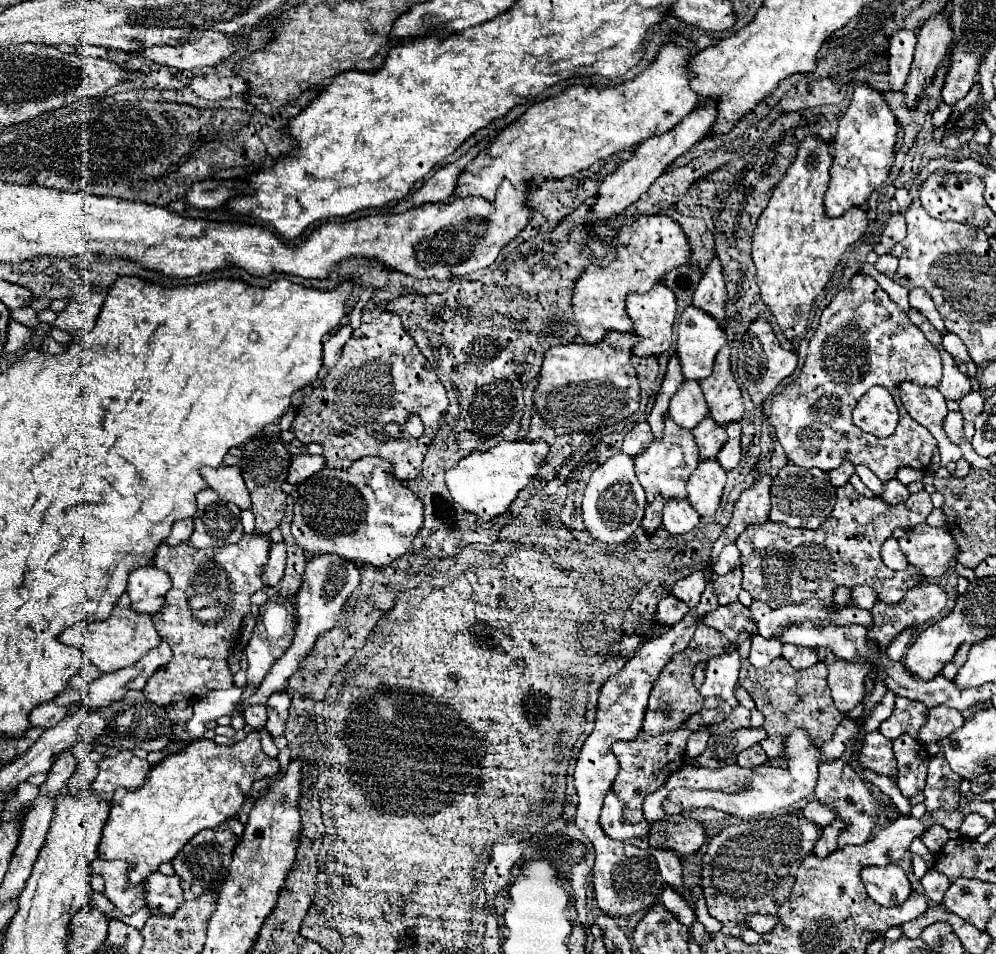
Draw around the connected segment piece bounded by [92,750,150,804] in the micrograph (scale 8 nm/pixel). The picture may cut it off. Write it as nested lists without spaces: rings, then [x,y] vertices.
[[[122,750],[116,756],[98,762],[98,776],[92,784],[92,792],[110,804],[118,786],[134,788],[144,784],[148,770],[150,764],[146,760],[138,758],[138,766],[136,766],[136,758],[132,756],[132,752]]]

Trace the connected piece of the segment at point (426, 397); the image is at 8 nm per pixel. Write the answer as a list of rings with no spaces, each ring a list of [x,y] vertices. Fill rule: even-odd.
[[[368,302],[368,308],[374,314],[362,316],[362,326],[354,330],[354,336],[344,344],[338,366],[334,366],[320,386],[306,396],[306,404],[298,408],[290,430],[300,442],[316,442],[324,448],[326,468],[348,468],[348,464],[364,456],[380,456],[390,460],[396,480],[412,480],[416,478],[416,460],[424,458],[434,430],[438,430],[436,420],[444,420],[448,408],[446,390],[416,342],[402,328],[400,318],[378,310],[372,302]],[[410,414],[418,414],[424,428],[432,428],[432,432],[424,432],[418,440],[408,434],[400,438],[384,434],[384,424],[394,422],[404,426]],[[368,430],[378,430],[384,440],[380,442]]]

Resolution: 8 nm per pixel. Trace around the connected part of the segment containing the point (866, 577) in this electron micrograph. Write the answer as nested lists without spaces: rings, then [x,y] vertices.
[[[848,482],[836,490],[836,506],[828,520],[818,528],[818,530],[804,530],[804,528],[788,528],[784,524],[752,524],[748,526],[736,540],[736,546],[742,554],[742,588],[750,592],[754,600],[762,600],[770,608],[782,608],[788,604],[800,604],[800,600],[824,600],[824,604],[832,604],[832,592],[838,586],[872,586],[878,594],[878,600],[886,604],[896,604],[904,598],[906,590],[916,586],[922,576],[914,568],[906,570],[890,570],[882,560],[880,560],[880,548],[884,540],[896,530],[896,528],[906,528],[906,526],[916,526],[926,522],[926,518],[932,514],[934,506],[930,502],[930,494],[926,490],[920,490],[918,494],[910,494],[906,502],[890,506],[880,498],[866,498],[856,492],[856,488]]]

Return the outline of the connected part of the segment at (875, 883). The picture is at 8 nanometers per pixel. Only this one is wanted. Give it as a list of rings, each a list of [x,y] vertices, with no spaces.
[[[898,864],[866,866],[862,870],[862,880],[866,884],[866,892],[870,894],[870,898],[886,908],[902,904],[912,894],[910,880]]]

